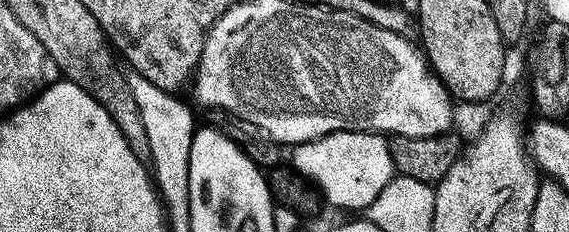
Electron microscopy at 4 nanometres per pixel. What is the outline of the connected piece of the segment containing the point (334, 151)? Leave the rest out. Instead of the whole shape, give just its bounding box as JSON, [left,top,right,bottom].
[292,131,396,213]

